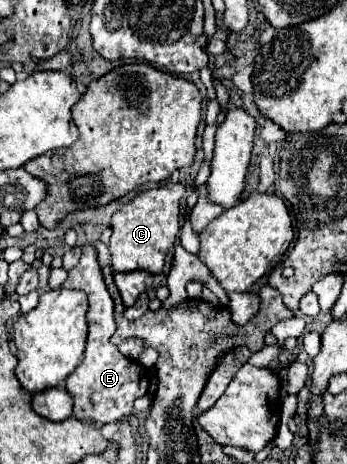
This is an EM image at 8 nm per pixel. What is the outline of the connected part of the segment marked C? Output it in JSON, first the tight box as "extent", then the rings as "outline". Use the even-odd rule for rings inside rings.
{"extent":[109,181,187,275],"outline":[[[167,181],[165,185],[157,189],[139,193],[135,199],[131,199],[129,203],[121,205],[121,209],[115,211],[111,219],[113,237],[109,243],[111,261],[113,261],[115,271],[127,273],[127,271],[141,269],[151,275],[157,275],[163,271],[165,257],[173,249],[175,239],[181,231],[179,205],[181,205],[181,197],[185,195],[185,191],[187,189],[183,183]]]}

